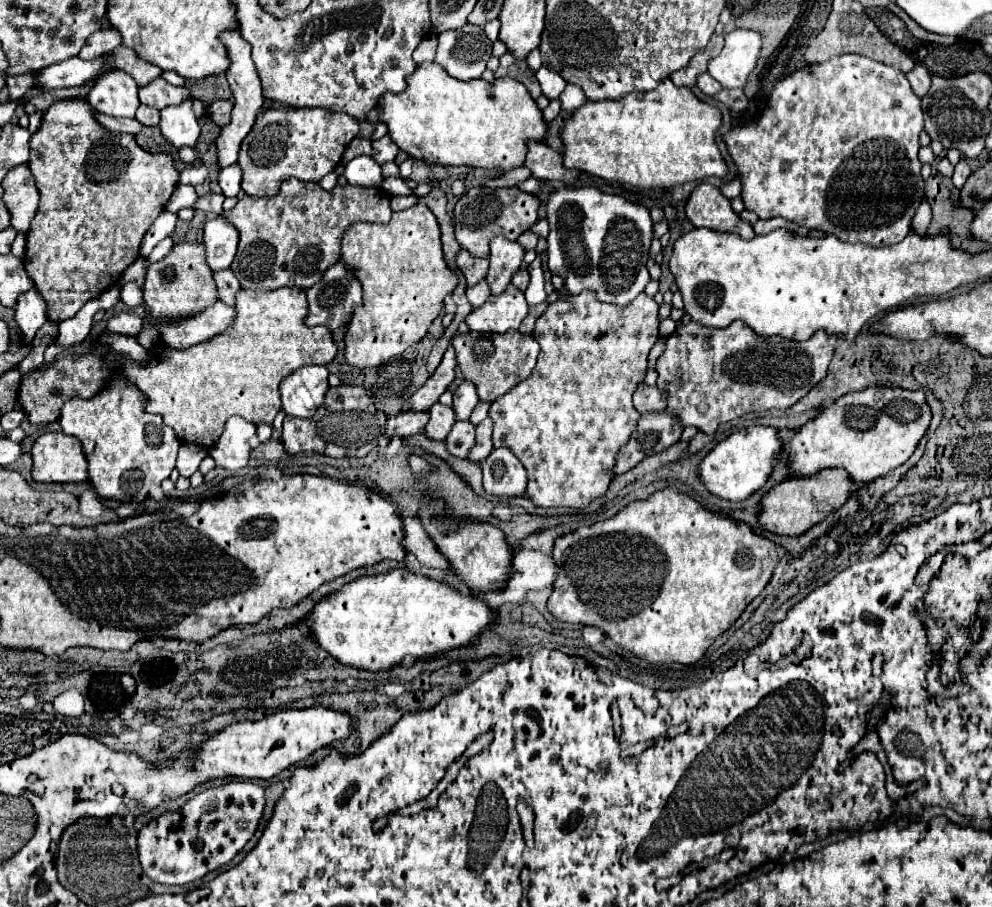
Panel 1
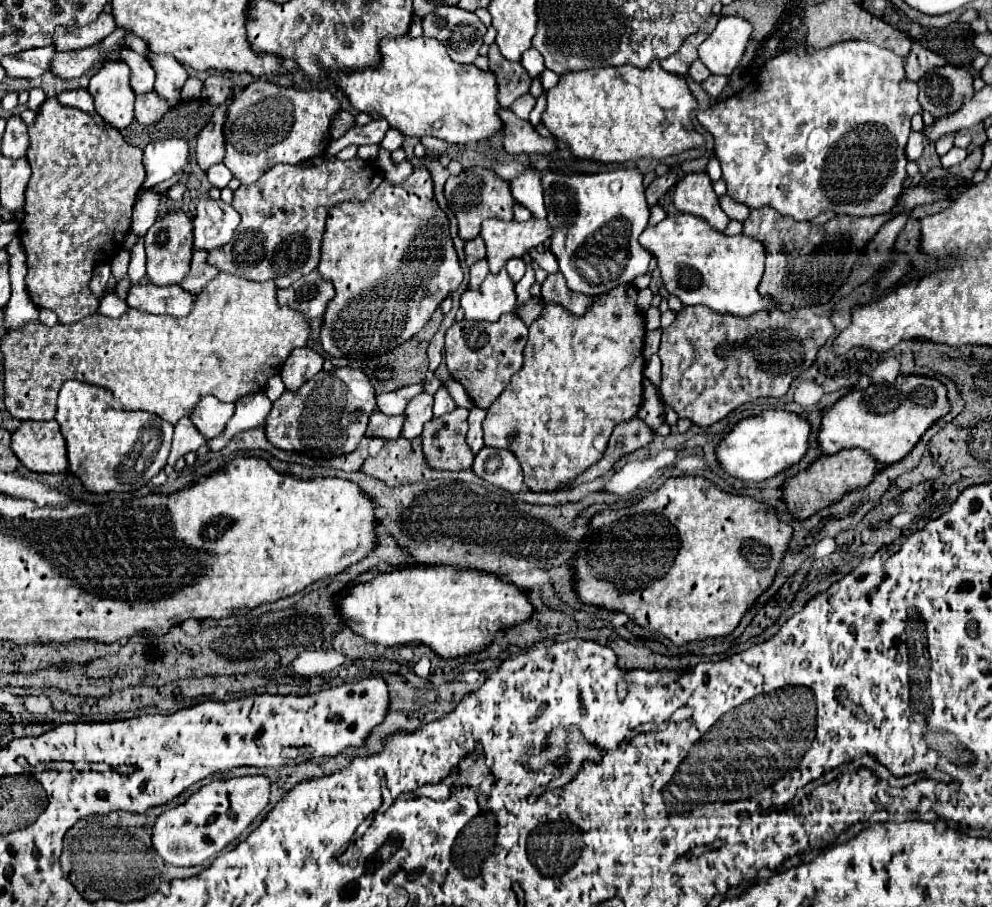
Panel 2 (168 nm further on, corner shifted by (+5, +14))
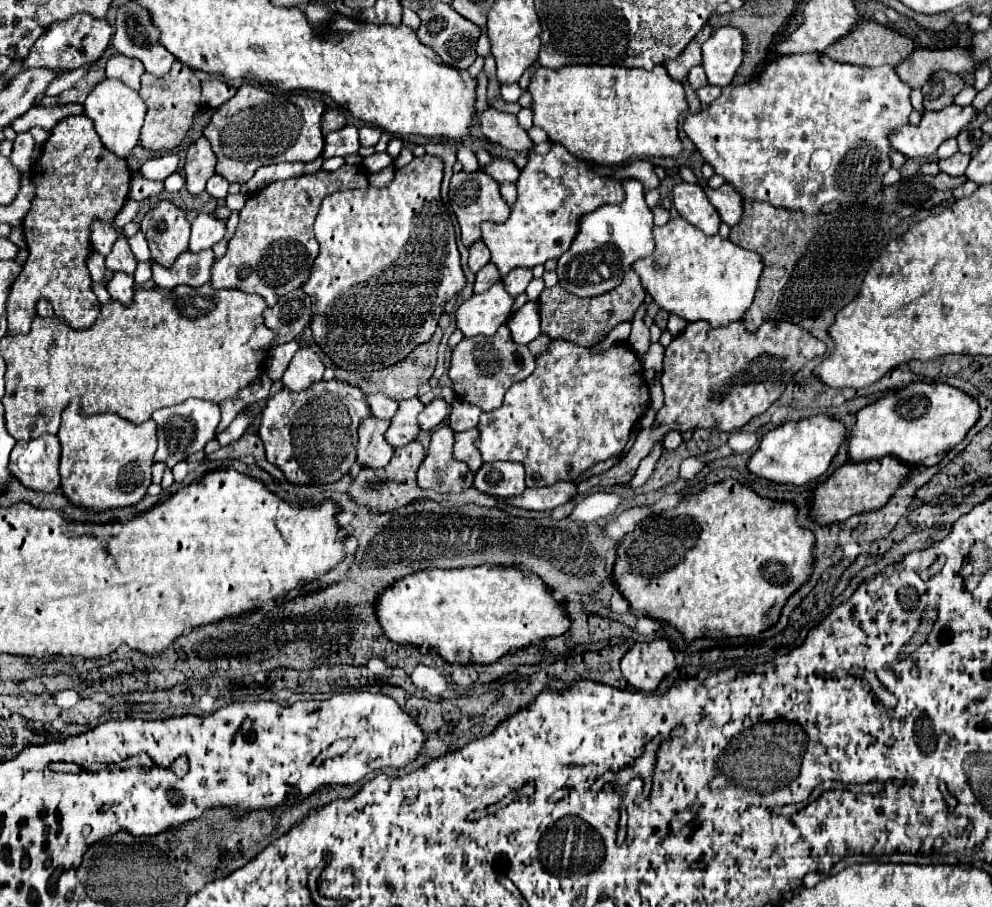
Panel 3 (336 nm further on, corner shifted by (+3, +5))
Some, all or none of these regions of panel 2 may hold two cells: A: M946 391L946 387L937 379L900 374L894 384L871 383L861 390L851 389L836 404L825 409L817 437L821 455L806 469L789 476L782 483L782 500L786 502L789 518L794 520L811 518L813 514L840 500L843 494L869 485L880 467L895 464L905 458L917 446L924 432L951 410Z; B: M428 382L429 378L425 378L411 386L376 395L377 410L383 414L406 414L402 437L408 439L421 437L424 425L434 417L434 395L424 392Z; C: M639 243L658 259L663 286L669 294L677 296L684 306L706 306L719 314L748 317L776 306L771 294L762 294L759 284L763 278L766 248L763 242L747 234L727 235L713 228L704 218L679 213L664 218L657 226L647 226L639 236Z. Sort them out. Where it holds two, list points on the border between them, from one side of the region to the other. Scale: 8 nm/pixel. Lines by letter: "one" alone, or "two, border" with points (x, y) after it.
A: two, border (821, 455), (836, 453), (845, 448), (852, 449), (858, 447), (867, 451), (880, 466)
B: two, border (423, 392), (417, 393), (407, 403), (403, 413)
C: one

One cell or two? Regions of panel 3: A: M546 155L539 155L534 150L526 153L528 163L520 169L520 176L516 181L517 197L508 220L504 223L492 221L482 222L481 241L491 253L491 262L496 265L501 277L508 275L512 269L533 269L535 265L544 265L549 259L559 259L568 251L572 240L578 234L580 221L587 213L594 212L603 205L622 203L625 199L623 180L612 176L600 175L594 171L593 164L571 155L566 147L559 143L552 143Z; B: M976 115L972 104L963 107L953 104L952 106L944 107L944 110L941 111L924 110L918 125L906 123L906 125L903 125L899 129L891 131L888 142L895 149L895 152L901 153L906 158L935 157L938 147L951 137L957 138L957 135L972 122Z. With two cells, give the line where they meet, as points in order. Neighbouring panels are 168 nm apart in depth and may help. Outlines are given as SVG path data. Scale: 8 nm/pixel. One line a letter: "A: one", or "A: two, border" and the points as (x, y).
A: one
B: one

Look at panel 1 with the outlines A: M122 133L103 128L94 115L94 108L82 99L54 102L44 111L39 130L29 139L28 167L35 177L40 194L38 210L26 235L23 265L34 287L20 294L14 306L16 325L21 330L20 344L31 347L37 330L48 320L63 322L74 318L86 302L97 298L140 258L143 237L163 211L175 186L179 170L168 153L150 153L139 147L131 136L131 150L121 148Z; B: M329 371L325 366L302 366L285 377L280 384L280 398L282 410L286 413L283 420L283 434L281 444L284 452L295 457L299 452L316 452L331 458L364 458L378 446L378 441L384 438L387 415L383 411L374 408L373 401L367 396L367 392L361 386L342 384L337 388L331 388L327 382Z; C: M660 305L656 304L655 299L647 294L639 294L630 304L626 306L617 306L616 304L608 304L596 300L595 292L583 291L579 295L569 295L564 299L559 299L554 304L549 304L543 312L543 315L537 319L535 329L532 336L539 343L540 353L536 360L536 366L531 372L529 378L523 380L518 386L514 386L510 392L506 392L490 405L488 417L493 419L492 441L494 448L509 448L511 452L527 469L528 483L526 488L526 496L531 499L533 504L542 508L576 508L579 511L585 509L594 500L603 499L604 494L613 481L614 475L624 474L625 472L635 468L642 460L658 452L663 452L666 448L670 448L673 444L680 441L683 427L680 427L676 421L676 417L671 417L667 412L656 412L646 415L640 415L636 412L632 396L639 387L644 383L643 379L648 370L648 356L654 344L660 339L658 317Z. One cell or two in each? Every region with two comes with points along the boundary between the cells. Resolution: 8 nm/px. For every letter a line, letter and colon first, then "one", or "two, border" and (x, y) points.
A: two, border (33, 287), (42, 297), (47, 318)
B: two, border (330, 387), (326, 390), (321, 403), (314, 410), (311, 417), (287, 416)
C: two, border (640, 415), (627, 441), (615, 453), (614, 474)

